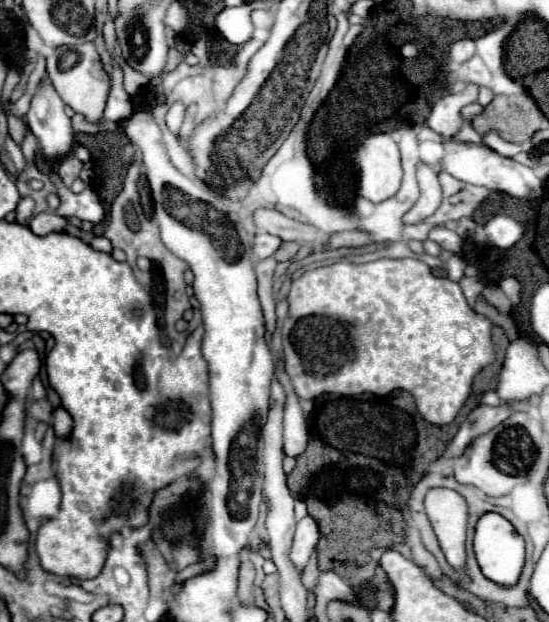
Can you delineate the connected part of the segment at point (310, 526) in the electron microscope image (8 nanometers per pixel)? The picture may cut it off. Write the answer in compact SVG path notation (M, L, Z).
M305 516L297 524L297 532L293 538L293 548L291 548L291 562L295 564L295 568L299 572L303 572L303 568L307 566L307 560L309 560L311 552L315 550L317 540L319 540L317 522L311 516Z

